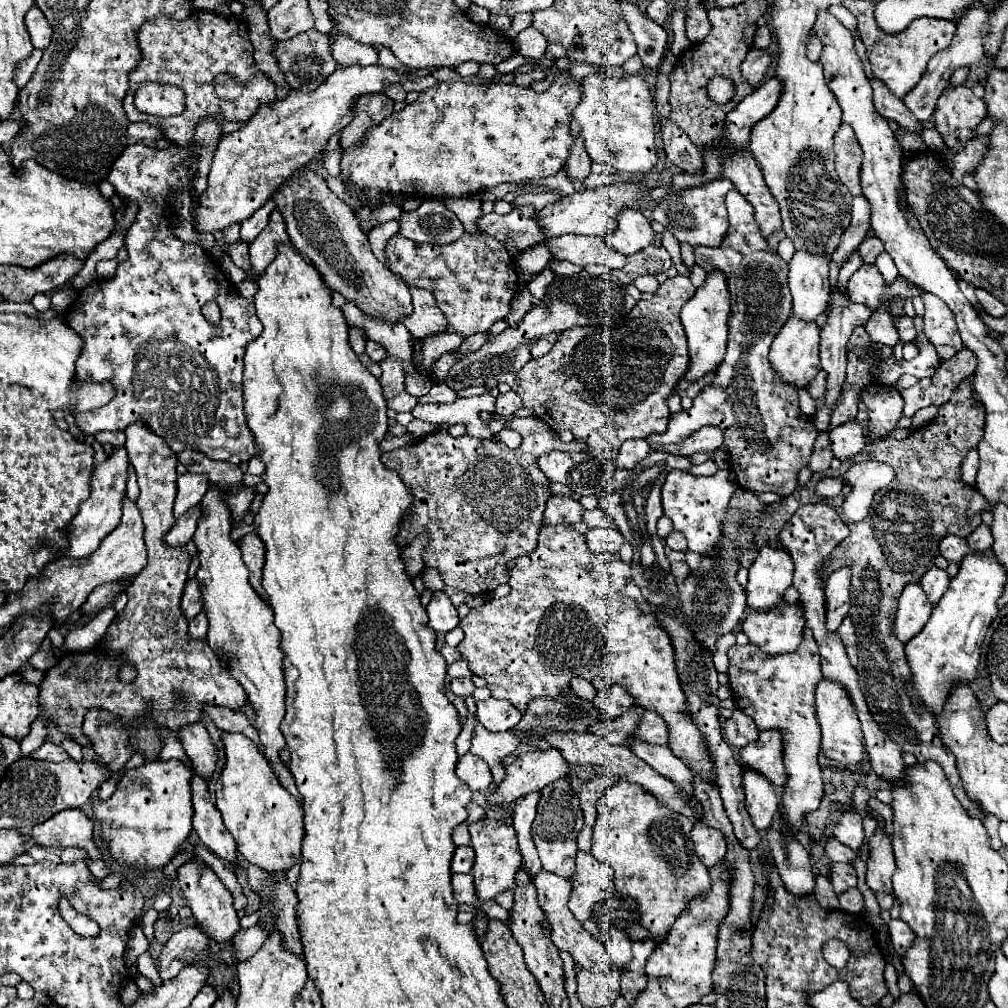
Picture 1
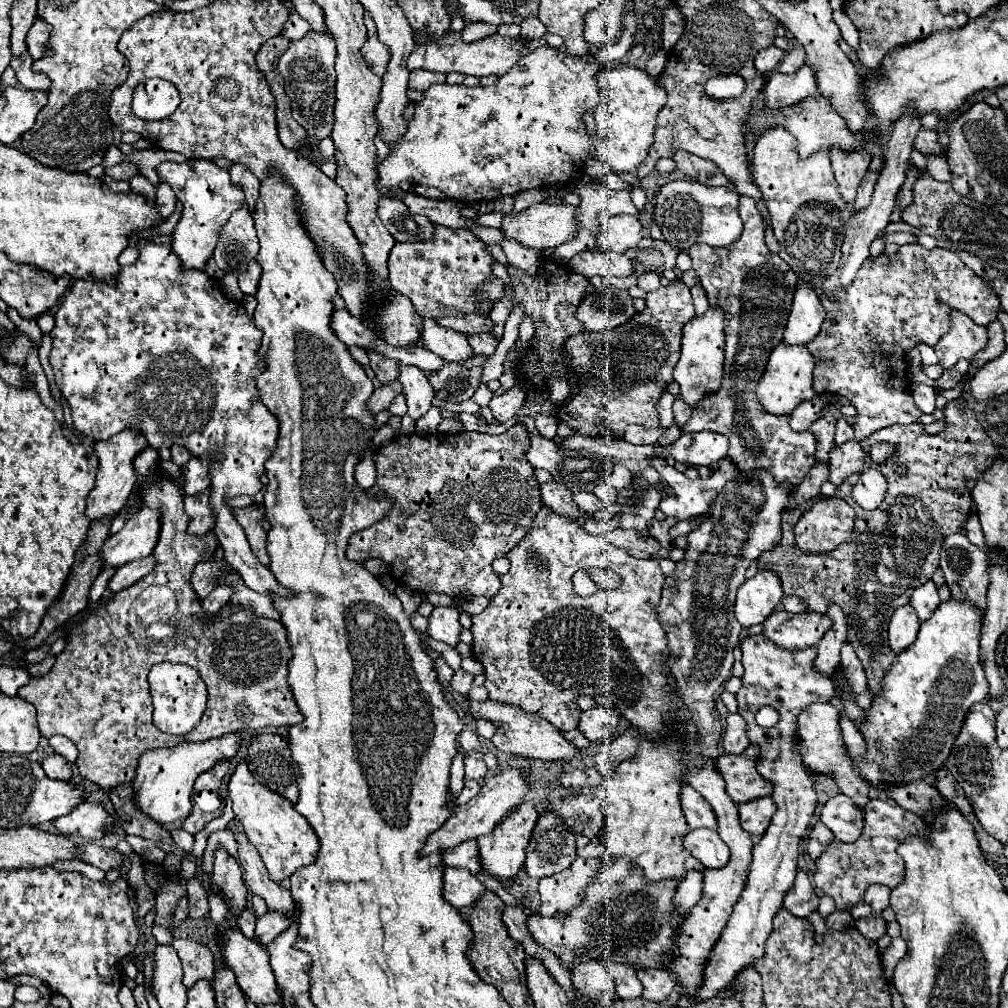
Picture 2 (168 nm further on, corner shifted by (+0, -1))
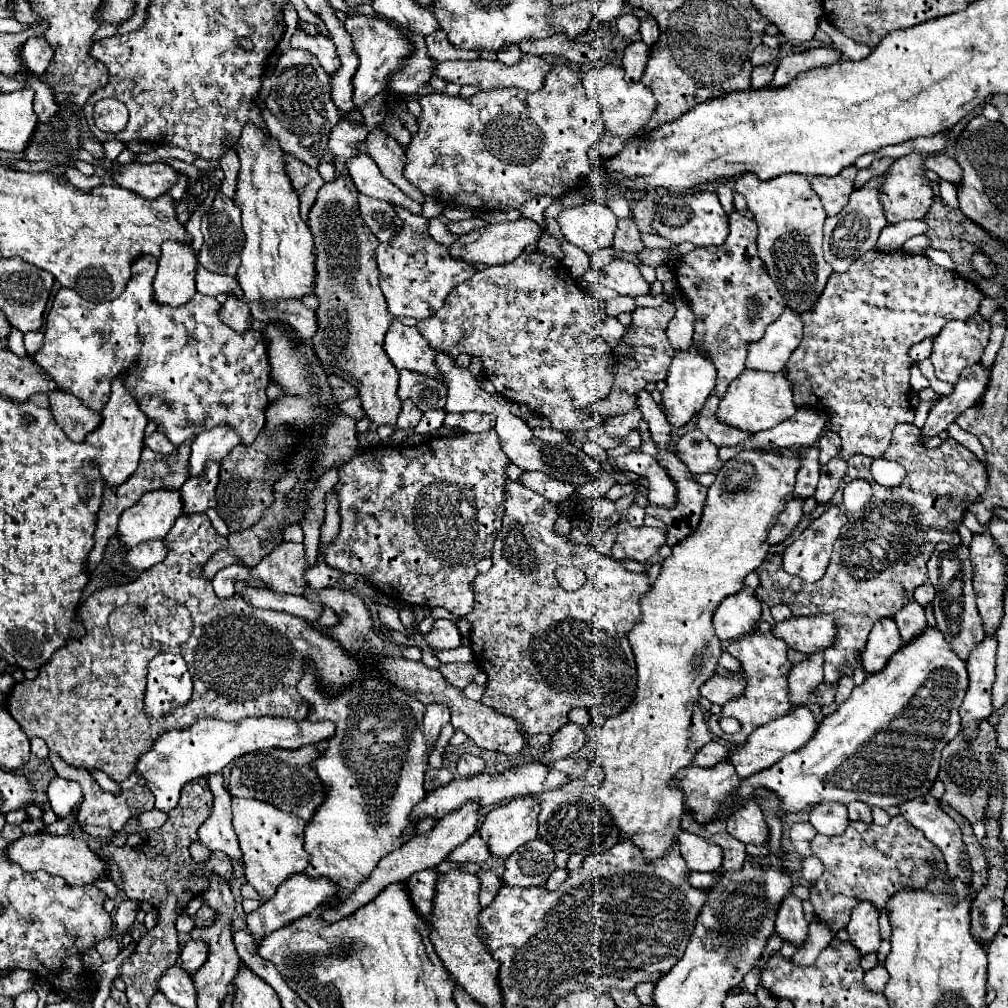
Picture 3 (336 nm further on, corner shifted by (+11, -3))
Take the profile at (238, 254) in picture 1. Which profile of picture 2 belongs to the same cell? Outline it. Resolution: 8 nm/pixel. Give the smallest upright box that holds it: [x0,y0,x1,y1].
[213,202,257,274]

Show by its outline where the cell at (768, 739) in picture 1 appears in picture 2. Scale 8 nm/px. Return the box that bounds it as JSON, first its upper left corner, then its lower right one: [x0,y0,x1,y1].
[715,746,773,804]

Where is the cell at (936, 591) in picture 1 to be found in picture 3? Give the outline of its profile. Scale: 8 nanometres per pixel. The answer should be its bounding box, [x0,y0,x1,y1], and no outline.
[894,600,926,642]

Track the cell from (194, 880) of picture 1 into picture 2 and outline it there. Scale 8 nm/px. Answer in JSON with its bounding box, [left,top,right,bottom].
[223,928,283,1004]

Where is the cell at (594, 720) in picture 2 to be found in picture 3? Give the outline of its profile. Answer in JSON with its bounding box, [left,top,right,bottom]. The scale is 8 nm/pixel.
[542,722,586,762]

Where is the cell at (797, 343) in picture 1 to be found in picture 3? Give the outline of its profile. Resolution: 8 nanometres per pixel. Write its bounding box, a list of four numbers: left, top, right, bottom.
[716,370,796,432]

